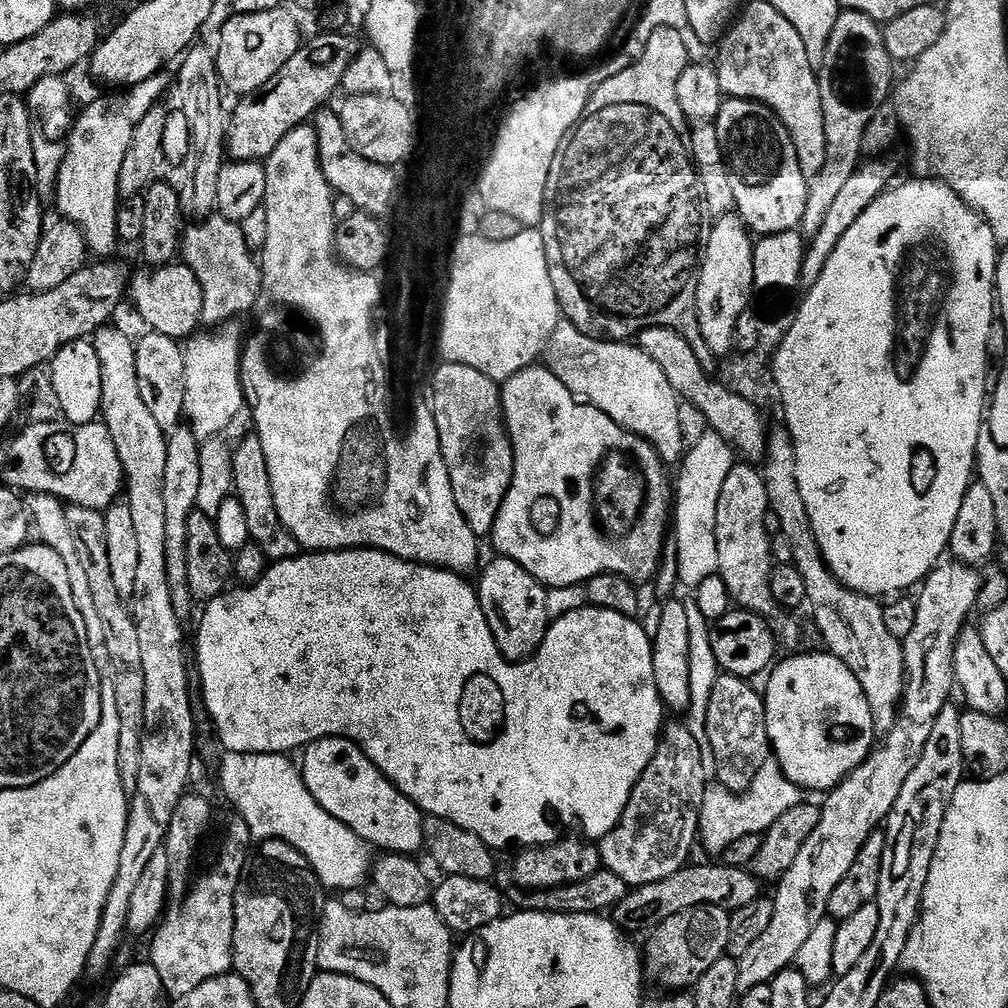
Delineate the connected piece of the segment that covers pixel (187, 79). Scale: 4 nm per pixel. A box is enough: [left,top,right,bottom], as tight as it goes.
[178,46,230,218]

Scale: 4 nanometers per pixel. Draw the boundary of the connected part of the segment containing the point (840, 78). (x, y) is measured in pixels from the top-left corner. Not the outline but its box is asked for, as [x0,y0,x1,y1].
[800,11,894,238]

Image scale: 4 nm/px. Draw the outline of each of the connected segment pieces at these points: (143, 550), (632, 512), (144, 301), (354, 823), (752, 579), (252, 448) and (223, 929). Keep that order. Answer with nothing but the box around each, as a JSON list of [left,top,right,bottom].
[[87,326,196,978],[490,366,674,590],[130,262,202,342],[302,736,425,856],[718,462,778,622],[232,434,301,562],[150,818,254,1002]]

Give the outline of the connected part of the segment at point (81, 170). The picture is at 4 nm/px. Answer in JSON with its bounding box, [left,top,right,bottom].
[54,71,173,257]

